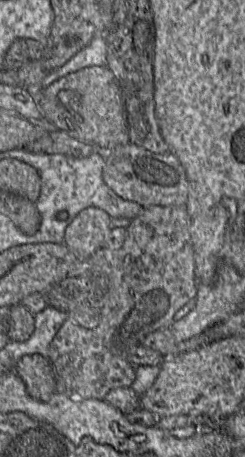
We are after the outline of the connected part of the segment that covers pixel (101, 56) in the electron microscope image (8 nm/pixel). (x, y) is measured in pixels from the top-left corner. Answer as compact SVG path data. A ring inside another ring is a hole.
M104 34L97 35L86 47L77 52L63 66L48 72L47 76L39 85L39 88L46 88L59 78L85 67L106 66L106 56L107 47Z

